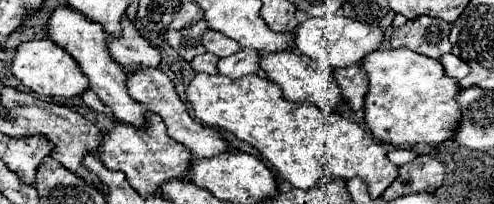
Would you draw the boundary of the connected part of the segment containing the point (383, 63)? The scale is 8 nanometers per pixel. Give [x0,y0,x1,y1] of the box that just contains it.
[360,48,460,144]

